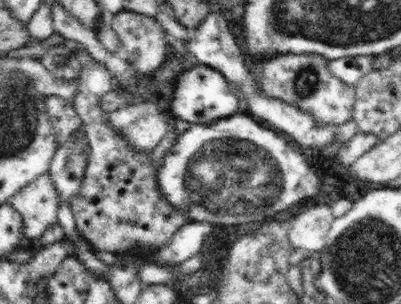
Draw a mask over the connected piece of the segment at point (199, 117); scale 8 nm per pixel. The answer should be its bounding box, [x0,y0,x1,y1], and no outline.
[168,66,241,124]

